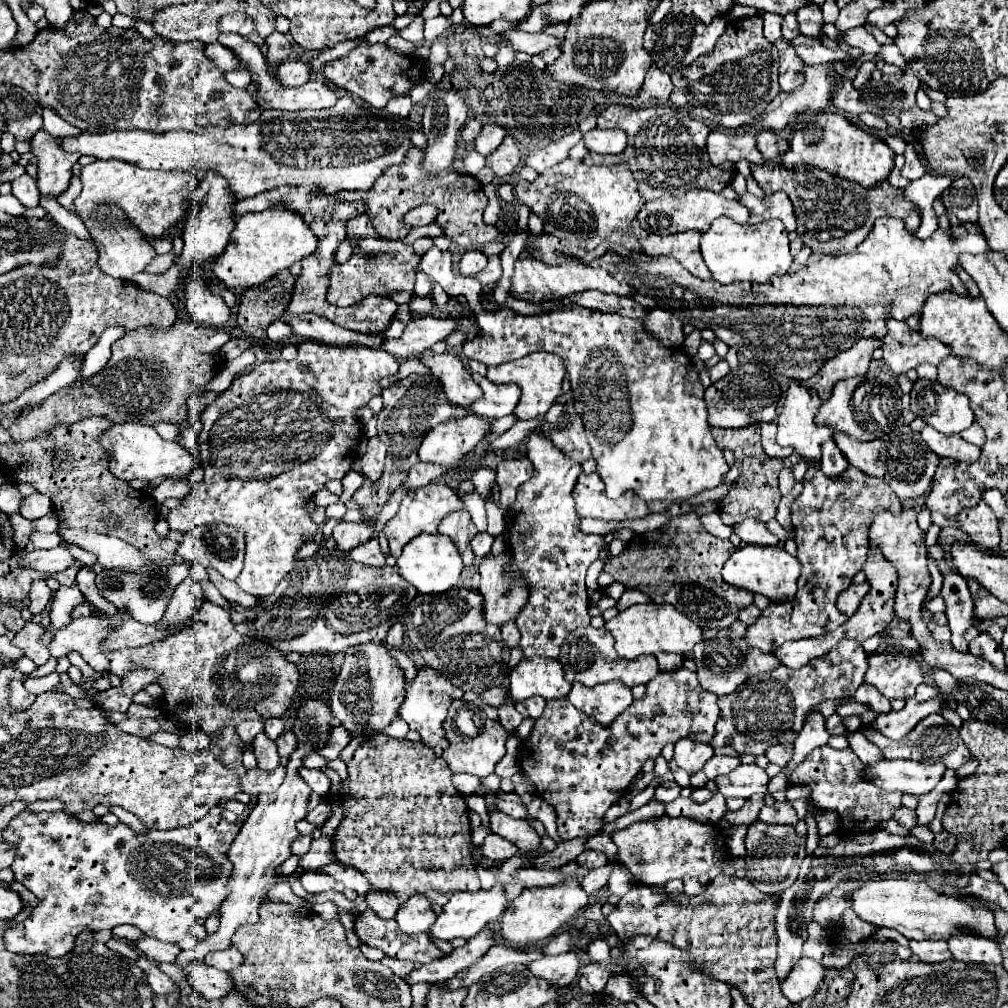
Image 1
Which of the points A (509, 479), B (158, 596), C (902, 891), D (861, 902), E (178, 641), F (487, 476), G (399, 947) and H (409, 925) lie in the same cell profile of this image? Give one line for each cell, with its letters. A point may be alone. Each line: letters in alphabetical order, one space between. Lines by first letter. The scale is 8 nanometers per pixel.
A
B
C D
E
F
G
H

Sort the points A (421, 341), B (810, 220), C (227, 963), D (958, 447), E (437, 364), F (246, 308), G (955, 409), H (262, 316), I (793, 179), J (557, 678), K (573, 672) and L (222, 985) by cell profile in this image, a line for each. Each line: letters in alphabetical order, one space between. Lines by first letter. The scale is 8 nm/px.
A
B I
C
D
E
F H
G
J
K
L

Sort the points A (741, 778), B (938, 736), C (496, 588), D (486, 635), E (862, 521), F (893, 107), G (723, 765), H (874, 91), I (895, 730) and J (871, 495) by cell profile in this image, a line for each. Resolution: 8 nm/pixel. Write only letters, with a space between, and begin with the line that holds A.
A
B
C
D
E J
F H
G
I

